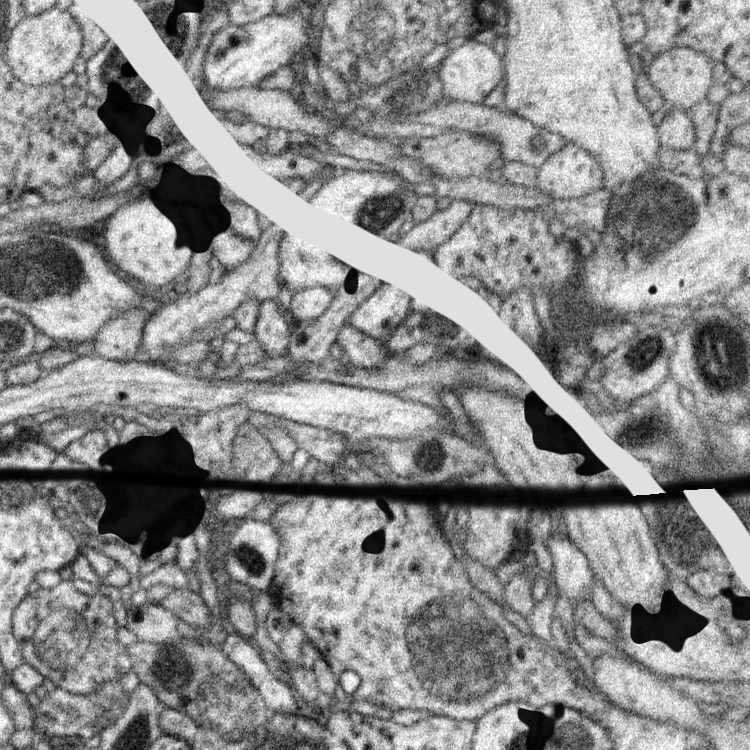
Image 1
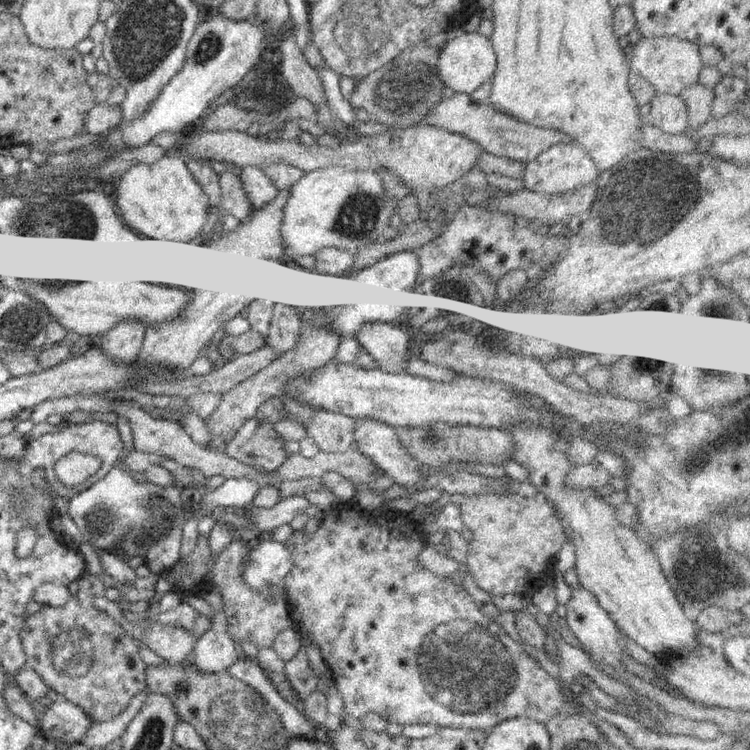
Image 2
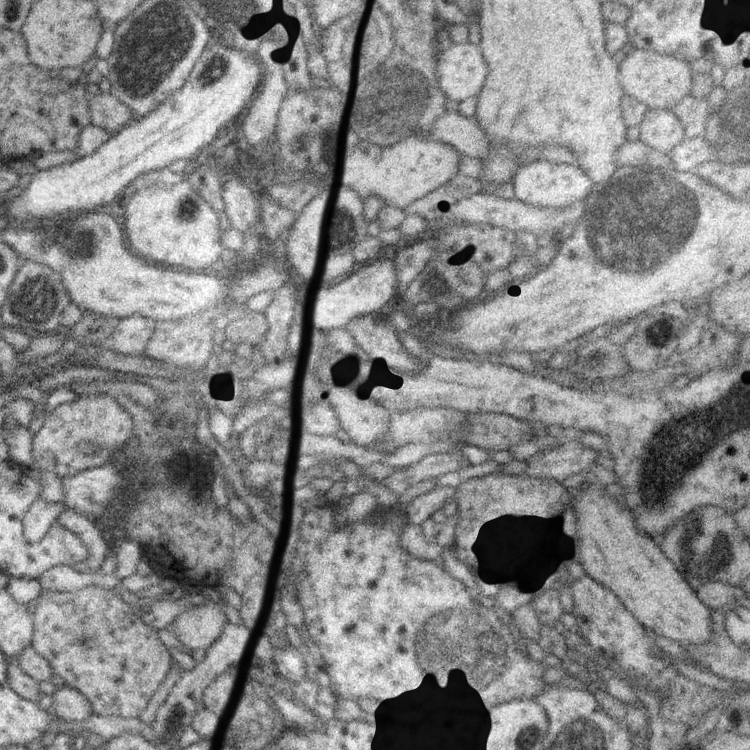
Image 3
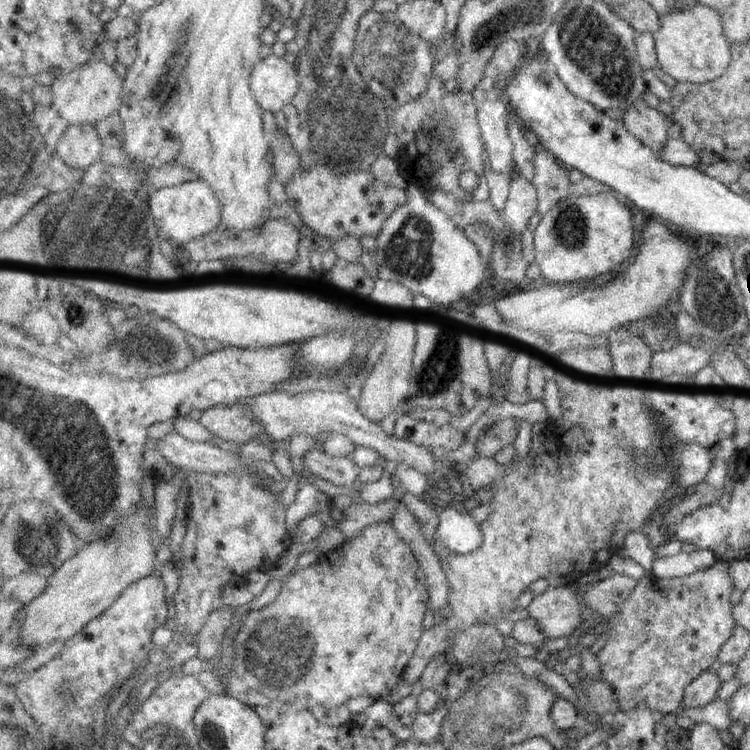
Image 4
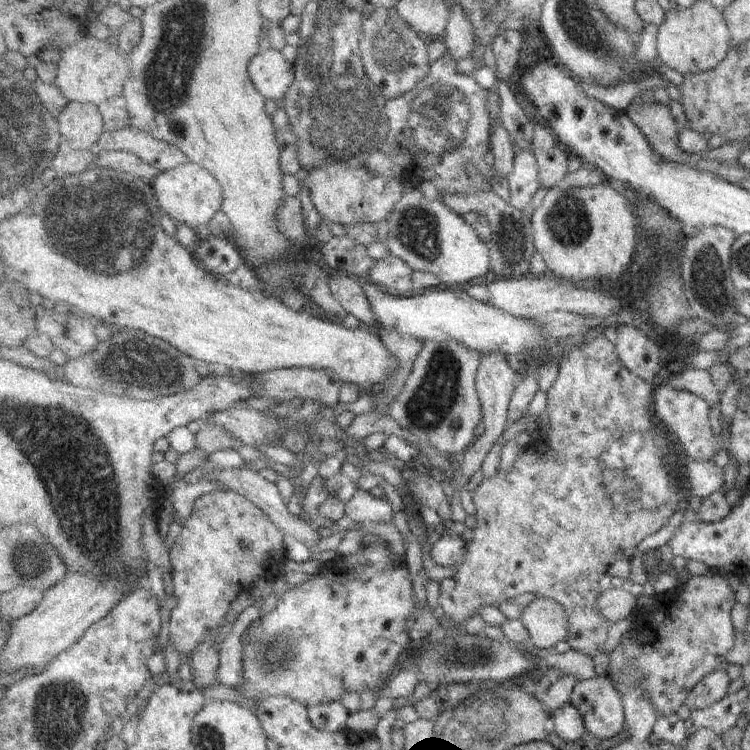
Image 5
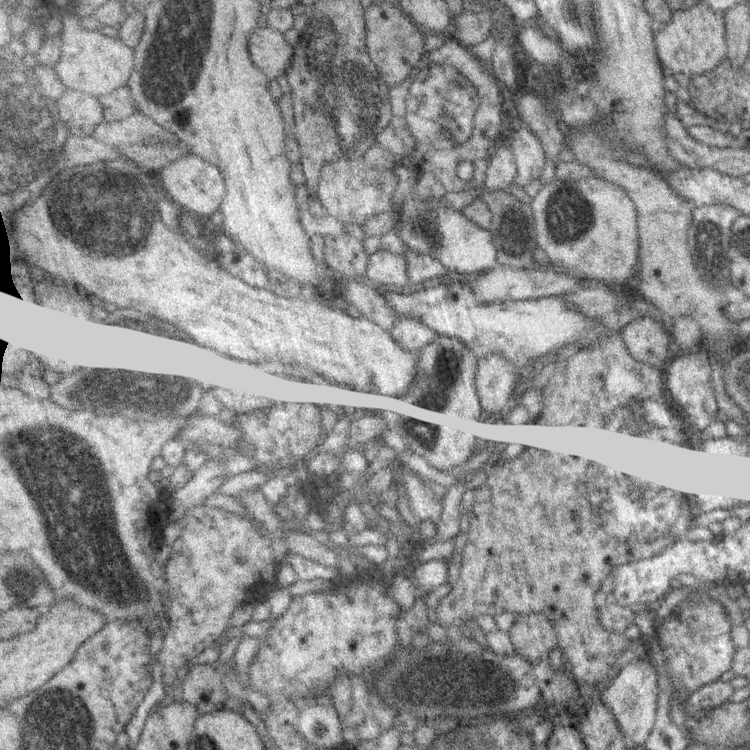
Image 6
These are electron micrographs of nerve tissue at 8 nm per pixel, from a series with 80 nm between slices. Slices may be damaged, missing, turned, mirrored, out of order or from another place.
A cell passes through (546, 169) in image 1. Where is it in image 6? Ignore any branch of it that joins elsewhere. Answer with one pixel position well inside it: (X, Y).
(193, 183)

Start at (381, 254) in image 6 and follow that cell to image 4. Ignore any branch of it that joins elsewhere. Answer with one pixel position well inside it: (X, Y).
(396, 297)

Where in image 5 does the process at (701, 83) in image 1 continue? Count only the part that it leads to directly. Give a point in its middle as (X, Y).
(91, 73)

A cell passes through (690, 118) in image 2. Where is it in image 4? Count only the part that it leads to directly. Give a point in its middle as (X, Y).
(54, 127)

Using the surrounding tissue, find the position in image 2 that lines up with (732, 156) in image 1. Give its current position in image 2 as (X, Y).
(724, 139)

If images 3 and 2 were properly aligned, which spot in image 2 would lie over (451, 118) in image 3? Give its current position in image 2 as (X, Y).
(462, 109)

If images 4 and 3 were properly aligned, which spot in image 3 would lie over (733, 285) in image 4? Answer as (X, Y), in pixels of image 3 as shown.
(22, 281)

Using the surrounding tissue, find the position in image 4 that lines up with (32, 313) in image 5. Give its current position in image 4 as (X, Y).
(35, 295)

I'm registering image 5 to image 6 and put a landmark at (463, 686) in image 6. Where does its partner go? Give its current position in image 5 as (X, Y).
(468, 664)

